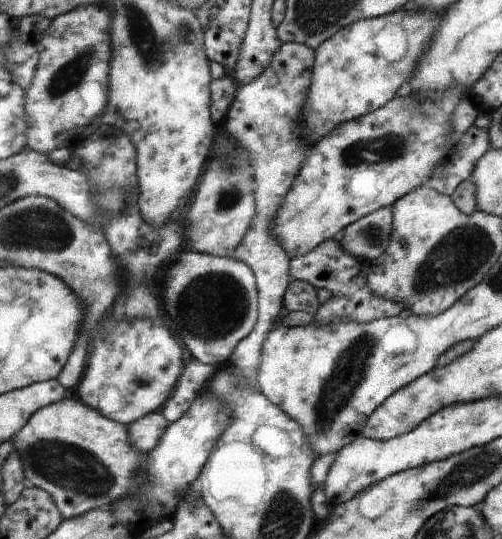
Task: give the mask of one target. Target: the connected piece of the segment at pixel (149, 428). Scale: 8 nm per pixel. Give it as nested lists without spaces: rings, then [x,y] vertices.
[[[150,412],[143,419],[128,425],[129,440],[137,452],[151,452],[161,435],[169,428],[169,420],[161,412]]]

